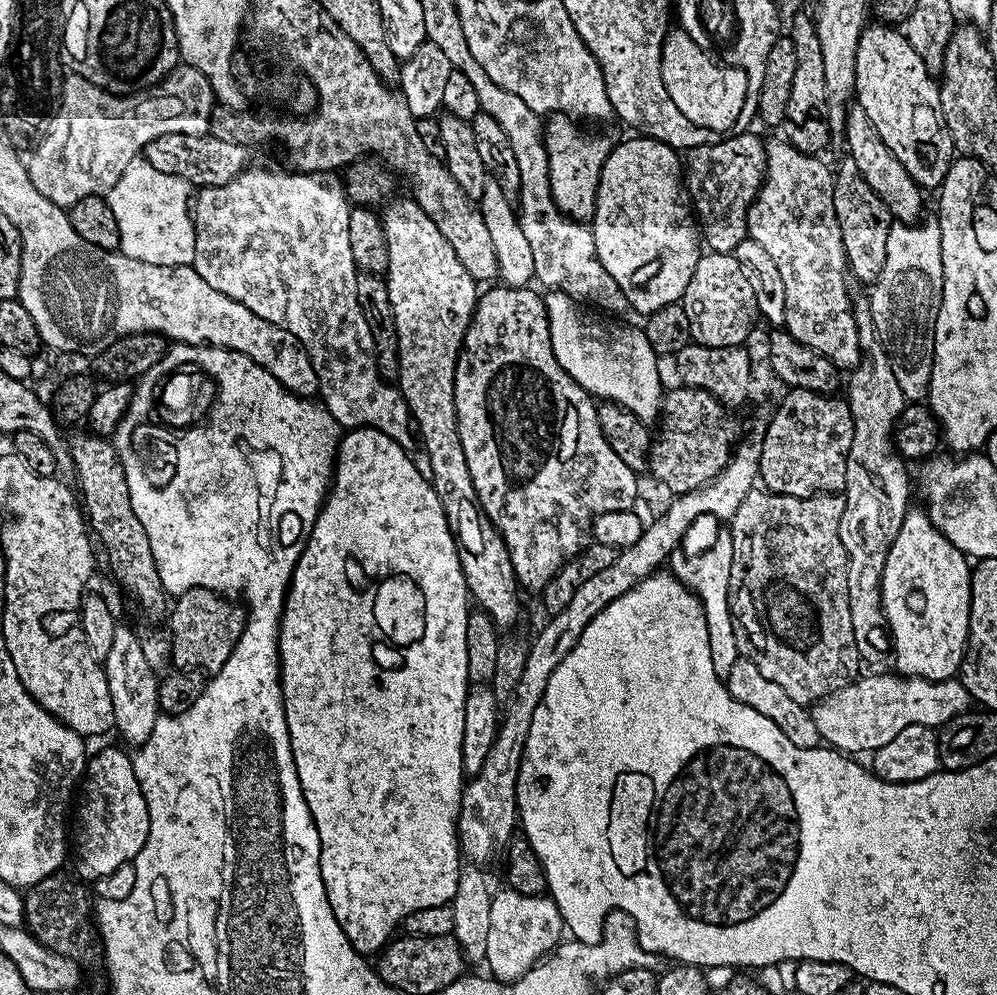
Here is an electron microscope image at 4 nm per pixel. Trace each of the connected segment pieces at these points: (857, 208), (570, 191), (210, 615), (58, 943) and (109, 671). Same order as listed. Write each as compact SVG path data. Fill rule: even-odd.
M841 159L840 169L834 172L834 214L838 218L838 226L842 230L842 246L848 259L847 271L857 276L865 286L875 284L878 274L882 274L882 266L886 266L886 238L894 223L890 210L870 190L866 178L858 170L853 160Z
M552 114L547 117L546 123L543 125L542 131L544 133L544 145L548 151L548 173L550 174L550 190L552 191L552 197L554 202L560 207L560 211L564 213L565 216L569 216L571 220L579 220L581 222L591 221L592 217L595 214L596 208L596 195L599 192L599 182L600 175L602 174L603 164L607 160L607 156L612 152L614 147L613 141L608 141L604 136L587 136L582 129L579 128L579 123L576 123L573 120L573 117L567 114Z
M191 588L178 597L175 597L172 608L172 632L170 631L170 643L172 645L171 663L177 669L196 669L205 674L214 674L222 670L226 658L236 649L236 643L244 633L244 621L246 612L239 603L231 604L231 599L225 598L219 592L211 592L208 588Z
M64 874L47 876L42 882L38 882L34 885L33 888L27 889L27 891L23 893L24 924L28 932L30 932L39 943L44 944L45 947L51 951L79 961L83 952L91 946L92 940L94 944L94 900L90 892L90 897L88 897L88 892L84 889L87 887L85 887L79 879L71 879L72 880L67 880Z
M124 622L117 623L114 642L110 642L110 654L103 660L102 667L110 686L110 702L114 702L115 731L120 732L125 745L145 744L154 730L154 722L158 722L162 714L158 700L160 680L150 662L146 662L141 637Z

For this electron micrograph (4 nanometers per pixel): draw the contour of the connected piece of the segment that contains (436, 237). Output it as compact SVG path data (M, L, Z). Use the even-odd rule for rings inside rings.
M392 198L383 205L382 219L386 234L386 250L388 251L388 270L386 279L390 306L394 306L394 322L398 330L398 346L396 351L400 358L398 387L408 404L408 411L414 421L418 440L424 443L424 452L428 455L428 468L432 488L438 494L438 502L442 502L442 510L448 519L448 529L456 539L456 553L462 566L462 574L466 578L469 597L481 612L490 614L497 629L505 630L520 616L520 600L516 597L518 585L516 571L508 553L508 547L500 531L490 522L480 505L476 493L474 478L470 478L470 466L466 458L466 450L462 450L458 418L456 417L456 363L460 357L460 348L464 344L464 335L476 312L478 299L478 282L468 273L466 266L458 262L458 254L454 254L450 242L442 238L442 230L430 218L426 218L426 210L418 206L415 199L396 200Z

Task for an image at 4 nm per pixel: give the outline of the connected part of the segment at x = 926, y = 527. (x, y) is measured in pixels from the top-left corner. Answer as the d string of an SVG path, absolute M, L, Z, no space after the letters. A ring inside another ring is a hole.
M910 510L902 522L902 530L888 547L884 574L880 582L883 619L888 620L896 639L896 668L901 676L921 676L927 680L950 680L961 671L968 647L968 623L972 609L972 568L969 557L959 552L932 525L927 511Z

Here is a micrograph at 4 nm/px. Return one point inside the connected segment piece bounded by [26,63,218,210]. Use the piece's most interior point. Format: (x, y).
(97, 134)

